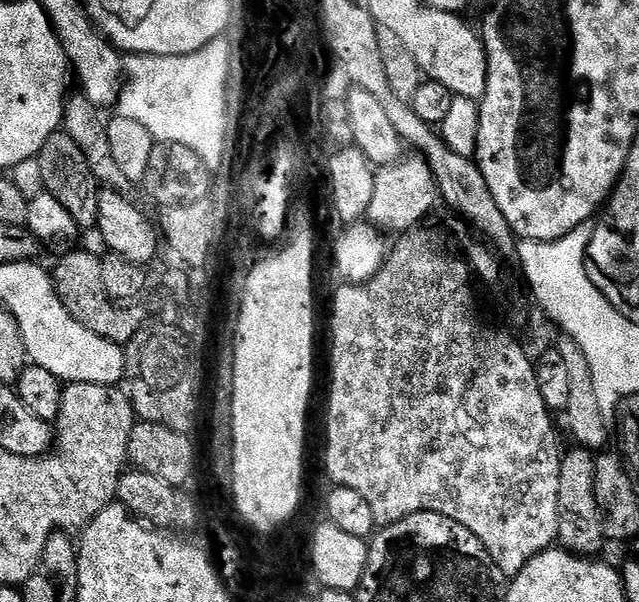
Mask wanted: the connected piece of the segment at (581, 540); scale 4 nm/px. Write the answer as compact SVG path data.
M571 446L562 453L561 486L557 486L557 506L559 507L558 547L575 553L576 556L595 558L600 555L605 537L603 535L603 519L597 506L597 498L593 487L595 475L595 456L592 449Z

